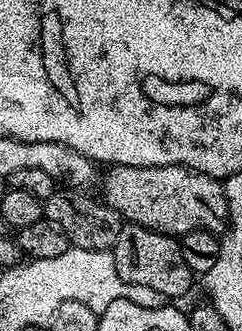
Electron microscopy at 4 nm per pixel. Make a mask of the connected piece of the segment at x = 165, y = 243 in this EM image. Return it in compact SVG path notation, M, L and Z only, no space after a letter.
M133 224L123 225L120 236L116 236L116 244L112 248L114 259L116 260L116 272L128 284L144 284L144 288L152 288L152 292L160 292L163 299L178 300L190 290L190 285L195 285L196 275L194 271L188 268L184 261L184 252L182 251L179 239L169 234L161 234L155 230L149 230L143 226Z

